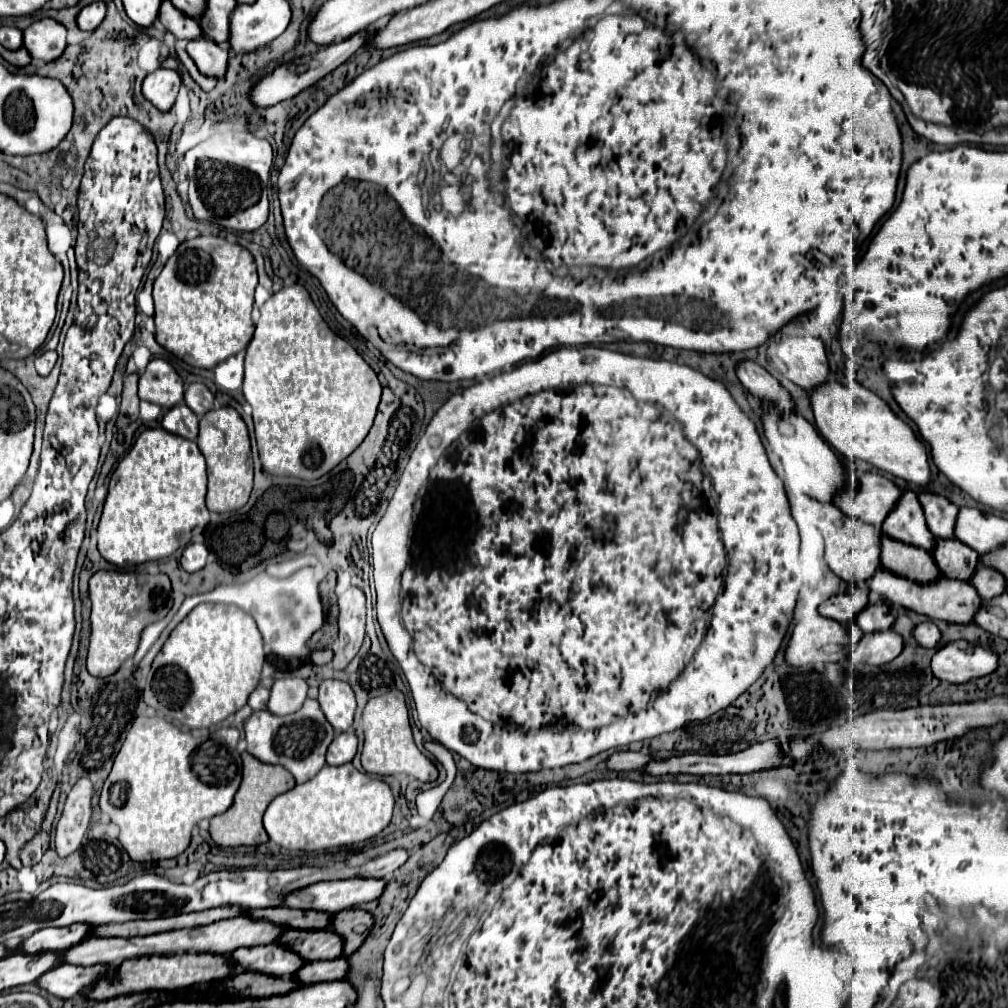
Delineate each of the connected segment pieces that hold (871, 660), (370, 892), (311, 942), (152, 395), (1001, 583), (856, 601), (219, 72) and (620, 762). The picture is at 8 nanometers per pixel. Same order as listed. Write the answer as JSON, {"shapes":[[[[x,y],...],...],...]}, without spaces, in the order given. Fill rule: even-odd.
{"shapes":[[[[881,630],[873,634],[865,634],[857,644],[857,650],[849,656],[853,664],[869,664],[881,666],[897,658],[903,650],[903,638],[895,630]]],[[[351,878],[337,882],[321,882],[289,894],[289,898],[285,898],[285,906],[337,914],[357,904],[381,898],[385,886],[385,878]]],[[[287,930],[279,944],[301,954],[303,960],[335,960],[343,956],[343,938],[329,930]]],[[[153,358],[139,378],[139,398],[161,408],[173,408],[183,402],[183,380],[169,362]]],[[[981,566],[981,570],[977,570],[977,574],[973,576],[971,584],[977,588],[981,598],[991,600],[991,598],[997,598],[997,596],[1005,594],[1007,578],[1001,572],[997,572],[995,568]]],[[[849,588],[847,594],[837,594],[833,598],[829,598],[827,602],[823,602],[819,606],[819,612],[821,616],[827,616],[827,618],[833,618],[837,622],[851,622],[855,620],[855,616],[867,606],[869,602],[869,590],[867,588]]],[[[201,36],[187,44],[187,52],[203,74],[209,74],[215,78],[225,76],[225,68],[229,60],[229,52],[225,46],[217,46],[217,42]]],[[[615,752],[605,764],[611,770],[623,772],[623,770],[643,770],[651,760],[653,756],[643,752]]]]}

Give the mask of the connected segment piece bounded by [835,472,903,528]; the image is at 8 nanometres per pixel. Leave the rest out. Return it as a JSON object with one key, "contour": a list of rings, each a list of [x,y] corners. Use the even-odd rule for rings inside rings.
{"contour":[[[879,474],[859,476],[859,494],[841,492],[835,498],[835,504],[851,518],[857,518],[865,524],[881,528],[883,520],[889,516],[889,512],[895,508],[895,504],[901,500],[903,490],[893,484],[891,480],[879,476]]]}

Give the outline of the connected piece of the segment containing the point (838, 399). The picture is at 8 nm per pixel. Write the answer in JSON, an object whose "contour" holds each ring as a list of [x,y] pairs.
{"contour":[[[827,382],[821,390],[811,394],[811,408],[819,434],[849,460],[865,460],[871,466],[917,486],[927,486],[933,480],[925,444],[915,436],[911,426],[897,418],[887,402],[871,390],[857,384],[851,384],[849,388]]]}

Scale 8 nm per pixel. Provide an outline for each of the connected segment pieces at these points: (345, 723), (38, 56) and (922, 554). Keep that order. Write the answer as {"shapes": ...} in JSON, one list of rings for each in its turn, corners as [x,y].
{"shapes":[[[[325,680],[319,686],[319,704],[335,732],[347,732],[351,728],[355,714],[355,698],[353,690],[349,690],[345,682]]],[[[51,18],[37,20],[23,30],[23,46],[29,50],[33,60],[43,62],[51,62],[53,58],[59,58],[63,54],[67,46],[65,38],[67,38],[65,26]]],[[[887,536],[881,538],[881,564],[885,570],[909,578],[917,584],[931,584],[943,578],[929,552],[901,544],[897,540],[889,540]]]]}

